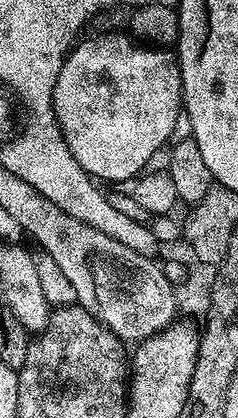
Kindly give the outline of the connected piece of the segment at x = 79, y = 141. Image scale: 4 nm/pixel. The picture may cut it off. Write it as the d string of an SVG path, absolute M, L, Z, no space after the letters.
M106 32L91 40L79 39L67 52L54 87L54 118L58 129L62 131L62 140L72 158L76 158L79 169L83 173L86 171L87 177L95 176L90 177L95 181L133 181L147 167L145 164L162 147L167 147L168 141L175 135L174 127L184 108L182 72L178 68L177 59L171 53L170 56L166 53L169 51L143 46L123 32Z

